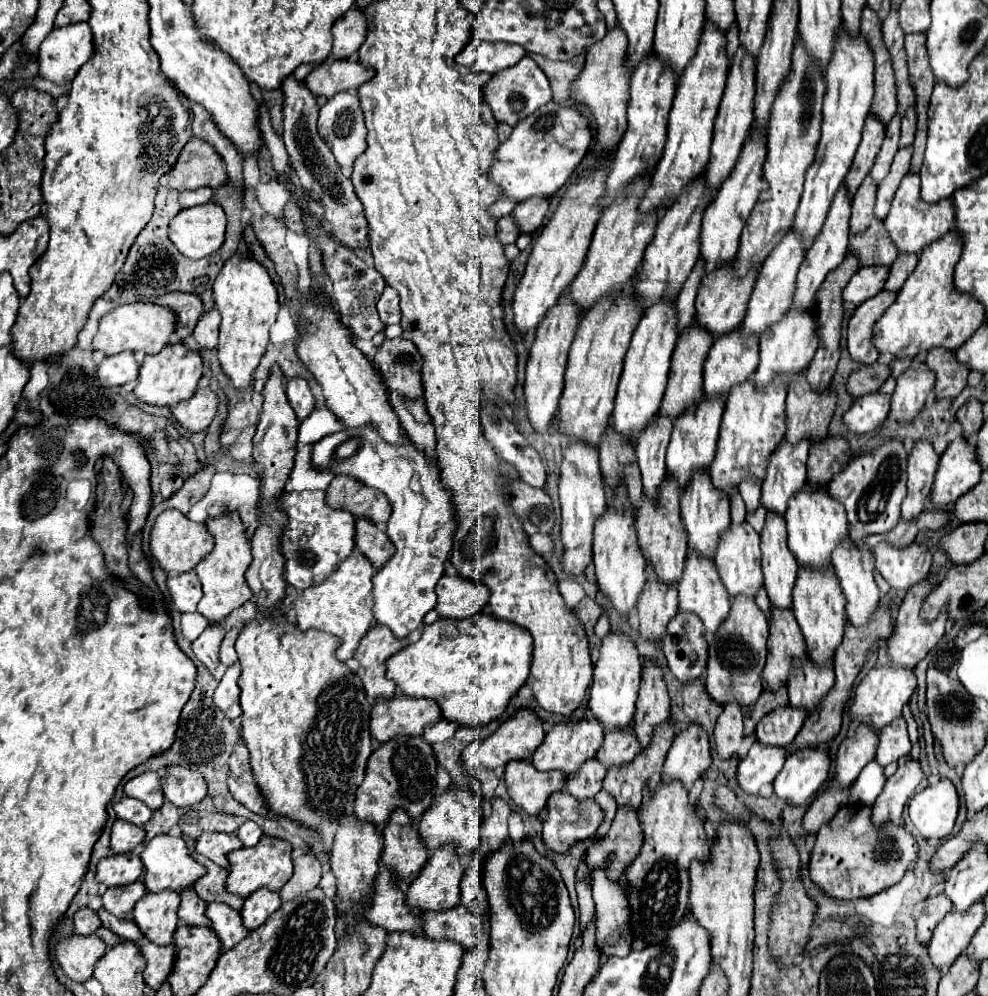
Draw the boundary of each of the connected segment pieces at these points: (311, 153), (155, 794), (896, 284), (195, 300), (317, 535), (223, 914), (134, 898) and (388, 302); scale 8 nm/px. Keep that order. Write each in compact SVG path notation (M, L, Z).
M288 75L284 79L282 93L284 93L282 139L286 143L286 151L290 155L290 163L298 177L298 183L306 191L312 191L312 197L324 207L324 223L336 239L340 239L350 249L368 249L368 223L364 217L364 207L354 191L352 181L340 173L340 165L334 161L334 155L330 153L330 149L316 131L316 121L320 111L316 95L308 91L304 81L296 81L294 75Z
M146 771L134 779L130 779L124 785L124 791L128 797L140 799L146 803L152 811L156 811L164 803L164 795L160 791L160 775L154 771Z
M900 253L896 257L896 261L892 263L892 267L890 267L890 277L888 277L884 289L898 291L904 285L904 281L908 279L908 275L914 271L916 263L918 263L918 255L914 255L914 253Z
M175 291L168 293L168 295L162 295L162 297L154 297L152 301L160 303L164 307L170 307L176 313L176 317L178 317L176 335L182 341L192 335L202 311L204 311L202 299L194 293Z
M292 491L284 495L282 503L290 517L290 523L280 539L286 557L286 581L296 589L320 585L328 575L336 571L336 565L354 551L356 521L350 511L330 507L326 503L324 491Z
M208 903L206 917L212 921L212 929L218 933L222 949L234 947L250 933L242 923L240 913L224 903Z
M142 879L130 883L130 885L120 885L120 887L110 887L104 895L104 909L110 911L112 915L120 919L132 919L132 909L134 905L146 895L146 885Z
M386 287L378 301L378 315L384 325L399 324L401 321L400 295L396 289Z

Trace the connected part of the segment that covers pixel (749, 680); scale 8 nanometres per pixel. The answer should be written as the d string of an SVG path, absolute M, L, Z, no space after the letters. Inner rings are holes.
M736 595L724 623L708 637L708 667L706 667L706 691L708 695L726 705L752 705L762 693L760 673L766 665L766 639L768 639L768 619L758 609L758 605L744 597Z

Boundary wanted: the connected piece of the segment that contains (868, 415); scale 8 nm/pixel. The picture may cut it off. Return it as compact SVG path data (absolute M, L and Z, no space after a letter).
M874 391L854 401L850 411L844 415L844 423L854 433L876 431L890 413L890 395Z

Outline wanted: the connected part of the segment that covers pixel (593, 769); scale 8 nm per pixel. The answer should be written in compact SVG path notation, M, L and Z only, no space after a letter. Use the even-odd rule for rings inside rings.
M594 757L580 765L576 775L568 777L566 791L570 791L576 799L594 799L596 793L602 789L602 781L606 775L606 767Z

